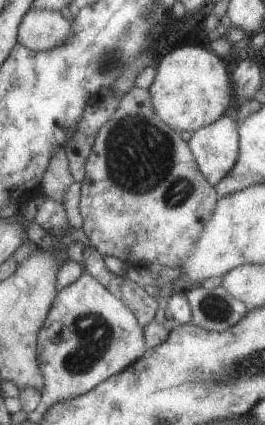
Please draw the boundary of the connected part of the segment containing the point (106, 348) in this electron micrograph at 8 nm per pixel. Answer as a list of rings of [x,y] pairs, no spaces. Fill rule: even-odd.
[[[68,241],[68,255],[70,260],[84,265],[82,275],[57,292],[50,313],[38,331],[37,347],[38,362],[44,378],[44,388],[41,392],[41,406],[48,409],[62,401],[68,401],[72,397],[85,395],[88,391],[97,387],[100,383],[109,379],[112,375],[132,366],[146,352],[143,326],[137,321],[134,313],[117,299],[105,286],[100,285],[85,268],[84,243],[80,241]]]

